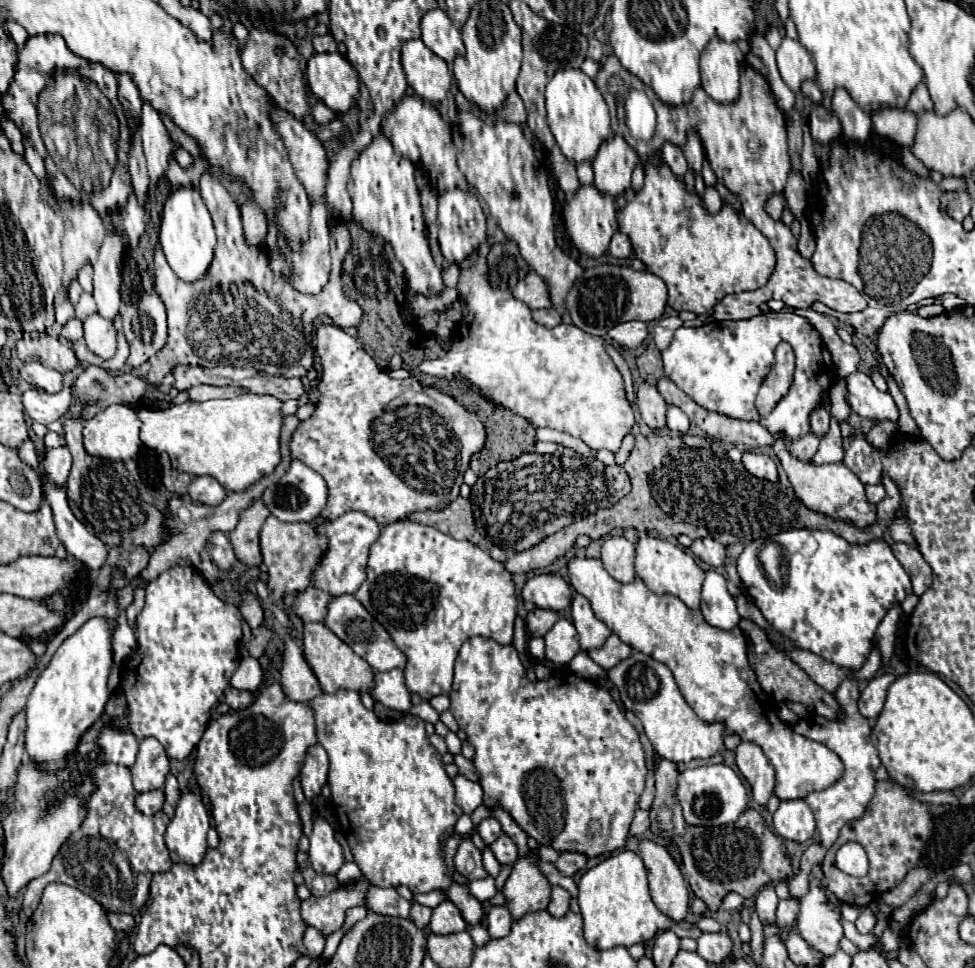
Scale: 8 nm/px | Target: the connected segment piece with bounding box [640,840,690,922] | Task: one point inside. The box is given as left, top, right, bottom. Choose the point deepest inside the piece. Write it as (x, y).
(668, 890)

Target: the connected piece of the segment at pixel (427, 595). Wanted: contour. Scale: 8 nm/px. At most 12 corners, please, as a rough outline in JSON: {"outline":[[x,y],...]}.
{"outline":[[398,520],[354,594],[450,694],[472,636],[512,642],[516,590],[468,540]]}

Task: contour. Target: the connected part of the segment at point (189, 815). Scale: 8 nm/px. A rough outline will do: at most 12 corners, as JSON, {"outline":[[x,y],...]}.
{"outline":[[196,790],[182,794],[164,842],[172,862],[198,866],[210,818]]}

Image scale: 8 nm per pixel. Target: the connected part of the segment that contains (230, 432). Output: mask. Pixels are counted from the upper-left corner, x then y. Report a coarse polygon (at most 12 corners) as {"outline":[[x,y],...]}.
{"outline":[[282,400],[134,408],[176,470],[244,492],[280,464]]}

